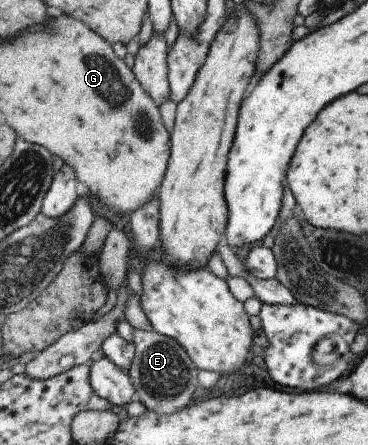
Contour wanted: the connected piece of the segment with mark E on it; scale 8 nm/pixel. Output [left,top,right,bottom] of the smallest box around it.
[127,329,199,415]

